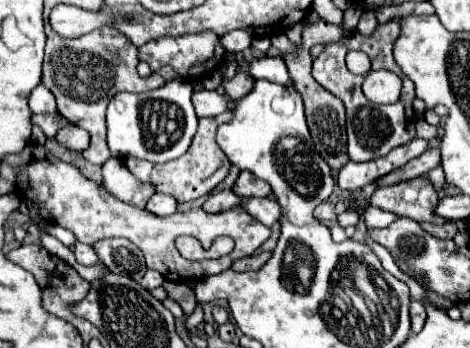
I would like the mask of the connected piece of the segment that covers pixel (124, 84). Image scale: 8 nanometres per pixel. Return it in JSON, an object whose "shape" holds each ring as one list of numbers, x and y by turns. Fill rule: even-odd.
{"shape":[[45,21,45,33,47,33,47,45,45,45,41,83,49,87,51,93,55,95,59,113,71,123,89,131,91,143,89,149,83,151,83,159,93,165,103,165,103,161,111,157,105,143,105,109,111,97,119,91,151,91,175,79,177,75,173,69,161,67,151,77,141,79,135,69,139,63,137,47,127,37,123,37,123,33,117,33,111,27,103,27,77,39,69,37,65,39,53,33,49,21]]}

